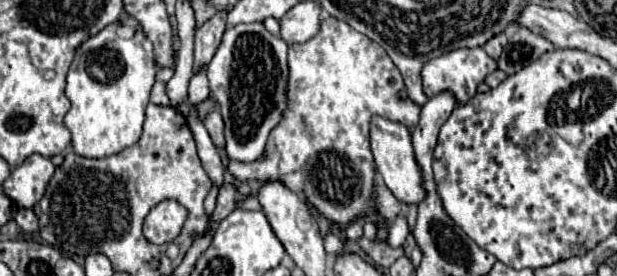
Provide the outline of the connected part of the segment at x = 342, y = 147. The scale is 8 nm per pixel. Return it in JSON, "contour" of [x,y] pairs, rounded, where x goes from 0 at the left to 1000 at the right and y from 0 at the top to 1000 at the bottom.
{"contour":[[[528,65],[519,94],[519,116],[493,159],[470,159],[467,174],[467,341],[470,341],[470,399],[464,399],[464,428],[457,428],[457,457],[441,471],[444,486],[431,522],[431,580],[425,587],[370,587],[373,630],[389,659],[402,652],[457,652],[470,688],[493,696],[496,717],[509,739],[509,754],[548,819],[561,819],[567,797],[593,775],[603,804],[616,804],[609,775],[603,775],[603,667],[606,667],[606,572],[600,551],[600,428],[606,413],[622,420],[629,435],[655,449],[661,471],[671,471],[681,428],[681,391],[665,362],[648,362],[645,333],[655,319],[655,290],[648,254],[639,239],[626,181],[613,167],[606,145],[593,138],[567,87],[548,65]]]}

